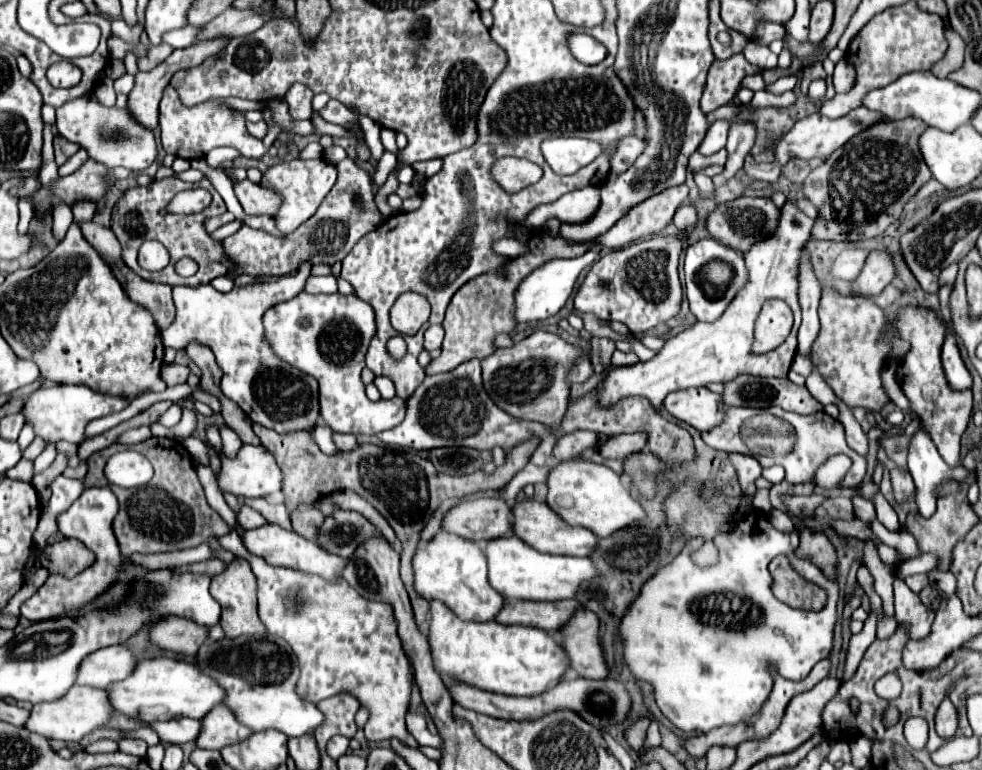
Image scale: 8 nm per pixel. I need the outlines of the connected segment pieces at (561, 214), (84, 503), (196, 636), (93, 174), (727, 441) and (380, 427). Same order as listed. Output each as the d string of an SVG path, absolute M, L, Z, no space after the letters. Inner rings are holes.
M587 186L581 190L567 192L565 196L561 196L551 204L543 204L535 208L529 214L525 224L531 230L543 228L543 224L549 218L557 218L559 222L565 222L565 224L583 224L583 222L589 222L589 218L593 218L599 204L601 204L599 186Z
M103 486L103 488L85 490L65 512L57 516L59 532L67 538L79 538L95 554L95 562L87 570L83 570L79 576L71 579L59 574L50 574L45 584L27 602L23 602L23 606L20 607L20 615L34 622L61 618L71 612L79 612L83 606L91 604L97 596L101 596L113 586L119 570L127 566L119 552L117 538L113 534L113 518L117 510L119 510L119 504L117 504L115 494L111 492L109 486Z
M165 616L149 626L149 642L161 650L171 650L183 656L195 656L201 642L207 640L207 628L197 626L179 616Z
M87 160L77 172L65 178L57 178L47 186L41 186L31 200L37 216L43 218L59 202L73 206L75 202L81 202L81 200L89 200L89 202L101 200L101 196L105 194L105 184L103 184L105 174L109 174L105 166L101 166L99 162Z
M748 406L729 407L723 422L710 431L702 432L701 437L706 445L724 452L741 452L749 454L749 448L743 444L739 436L739 428L743 420L749 420L760 414L760 409Z
M301 292L291 300L271 306L263 316L263 328L265 328L265 340L269 342L277 358L281 358L283 362L289 362L291 366L295 366L297 370L305 374L311 374L319 382L319 414L333 432L379 434L403 422L405 400L395 396L393 400L371 402L365 396L365 384L361 382L361 370L365 366L365 350L369 348L369 342L375 330L375 314L367 302L363 302L355 294L343 296L339 292L335 294Z

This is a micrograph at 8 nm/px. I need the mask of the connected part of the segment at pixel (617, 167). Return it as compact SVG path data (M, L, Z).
M625 136L617 142L615 150L611 152L609 156L609 164L611 164L611 172L615 174L621 174L625 172L633 162L635 158L641 154L641 148L645 148L643 140L635 138L635 136Z

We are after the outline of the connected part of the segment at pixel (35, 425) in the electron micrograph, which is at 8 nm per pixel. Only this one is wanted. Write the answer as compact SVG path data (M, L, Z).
M53 384L53 386L41 386L35 390L21 408L21 414L25 416L25 422L31 424L35 436L49 440L49 442L59 442L67 440L73 444L81 444L85 438L85 426L101 416L121 412L127 408L129 400L111 396L111 394L101 394L95 392L87 386L67 386L67 384Z

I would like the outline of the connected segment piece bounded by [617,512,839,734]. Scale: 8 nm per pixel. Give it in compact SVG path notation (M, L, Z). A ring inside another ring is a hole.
M747 514L729 534L719 534L713 542L721 552L719 564L709 568L695 566L691 554L695 548L699 548L699 544L695 546L693 540L687 542L671 564L659 568L655 576L641 586L641 592L637 594L637 598L633 598L617 626L617 636L623 644L623 658L631 674L637 680L645 680L653 686L659 710L677 728L681 728L683 732L699 734L725 724L733 726L739 722L747 722L761 710L773 688L773 678L765 668L767 664L775 664L783 678L803 680L819 660L827 658L833 646L833 626L837 620L839 598L837 582L829 582L813 562L797 558L793 554L799 544L797 532L785 534L775 530L765 514ZM779 554L785 554L795 572L799 572L805 580L817 584L827 592L827 604L821 612L797 610L773 596L767 566Z

